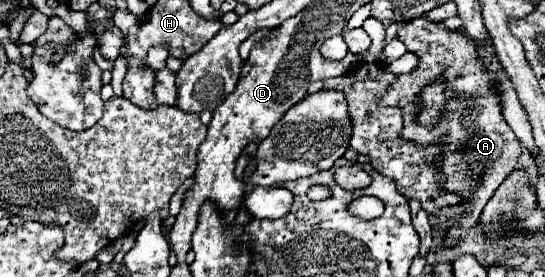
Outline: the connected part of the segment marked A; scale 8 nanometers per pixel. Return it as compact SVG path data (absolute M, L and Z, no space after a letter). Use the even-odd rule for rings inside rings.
M415 18L405 22L397 30L397 38L407 46L409 52L419 56L419 64L411 74L401 74L395 78L395 82L389 86L387 96L381 98L381 104L403 108L405 128L401 136L405 140L415 140L419 144L431 144L439 138L445 140L441 158L441 182L445 190L463 196L463 204L457 210L461 216L453 224L449 238L443 242L445 246L451 246L455 240L465 236L465 230L469 226L477 222L491 194L513 170L517 156L521 154L521 144L519 140L515 140L515 134L503 120L499 98L491 88L491 78L485 74L483 64L479 64L475 44L471 44L471 40L467 40L461 30L451 32L437 22ZM437 74L443 74L449 80L449 88L455 92L455 98L451 100L455 102L455 110L445 110L441 122L435 128L421 128L415 124L415 114L419 110L415 106L415 98L423 90L423 86L435 80Z

